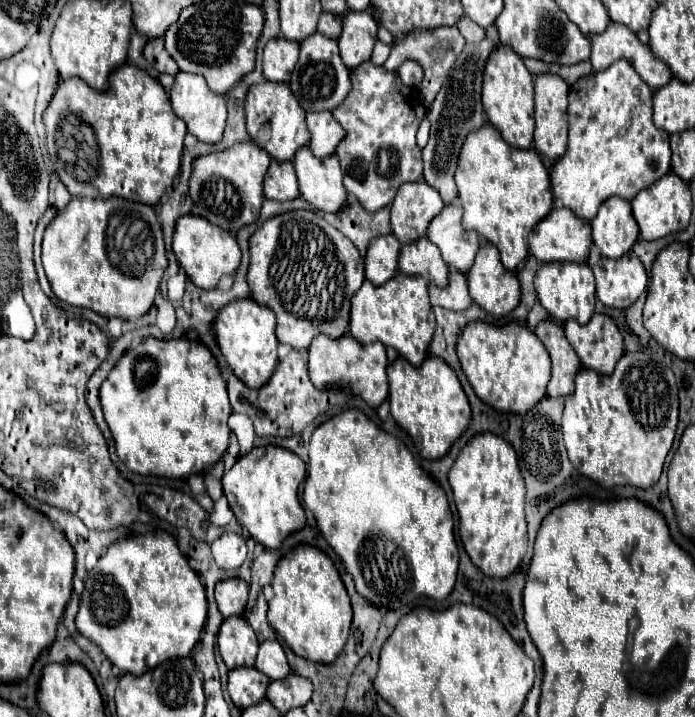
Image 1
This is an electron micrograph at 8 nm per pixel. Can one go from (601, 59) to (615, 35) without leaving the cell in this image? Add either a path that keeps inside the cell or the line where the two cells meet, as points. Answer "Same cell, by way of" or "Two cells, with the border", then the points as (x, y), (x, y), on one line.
Same cell, by way of (605, 47)

